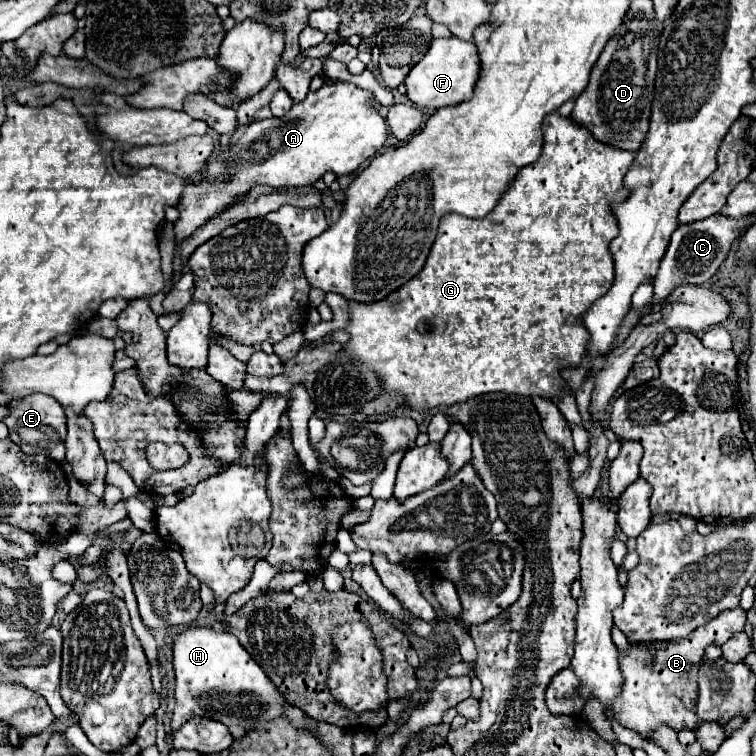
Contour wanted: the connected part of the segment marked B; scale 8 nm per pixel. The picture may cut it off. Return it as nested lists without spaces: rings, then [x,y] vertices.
[[[738,606],[720,612],[716,618],[698,626],[686,638],[660,642],[660,646],[652,650],[648,650],[646,646],[632,644],[628,654],[620,654],[624,684],[622,684],[622,700],[618,700],[618,712],[614,712],[614,718],[622,726],[638,732],[646,740],[648,740],[646,732],[650,732],[650,728],[654,728],[654,724],[660,722],[670,724],[670,728],[674,728],[676,732],[682,728],[694,730],[694,724],[698,724],[698,716],[694,712],[694,700],[698,698],[696,674],[704,658],[704,648],[708,644],[720,646],[730,636],[744,630],[744,624],[746,612]]]

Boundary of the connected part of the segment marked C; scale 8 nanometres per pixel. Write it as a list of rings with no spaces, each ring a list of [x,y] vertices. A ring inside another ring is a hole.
[[[710,216],[706,220],[698,220],[698,222],[690,222],[690,224],[680,224],[676,228],[676,232],[672,234],[670,240],[670,250],[666,250],[666,256],[662,258],[658,276],[654,278],[654,302],[662,302],[664,296],[668,296],[668,292],[682,284],[682,282],[690,282],[690,284],[702,284],[706,282],[710,276],[714,276],[714,272],[718,270],[718,266],[724,262],[732,240],[750,224],[754,222],[752,218],[726,218],[726,216]]]

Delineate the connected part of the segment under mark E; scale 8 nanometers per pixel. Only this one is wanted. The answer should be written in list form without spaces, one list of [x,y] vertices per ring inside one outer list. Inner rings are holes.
[[[30,394],[6,404],[10,414],[2,422],[10,430],[10,440],[26,454],[42,454],[56,462],[64,460],[64,438],[66,438],[66,414],[64,408],[48,394]]]

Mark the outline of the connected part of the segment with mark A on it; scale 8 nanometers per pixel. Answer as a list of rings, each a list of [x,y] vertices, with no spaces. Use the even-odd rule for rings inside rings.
[[[330,82],[324,84],[316,92],[308,92],[306,100],[294,104],[286,116],[282,118],[266,118],[266,120],[254,120],[244,134],[230,144],[230,150],[222,150],[216,146],[216,150],[210,154],[210,160],[206,162],[206,168],[202,170],[202,184],[186,188],[182,192],[182,200],[178,204],[180,220],[174,224],[176,242],[182,240],[182,236],[190,236],[198,224],[204,224],[210,220],[210,216],[216,216],[226,208],[226,204],[234,204],[234,200],[240,200],[250,192],[256,184],[266,186],[306,186],[314,184],[318,178],[324,176],[324,172],[332,170],[336,176],[352,174],[356,172],[370,156],[374,156],[388,138],[388,128],[384,122],[384,116],[380,110],[372,104],[374,94],[372,90],[362,90],[352,82]]]

